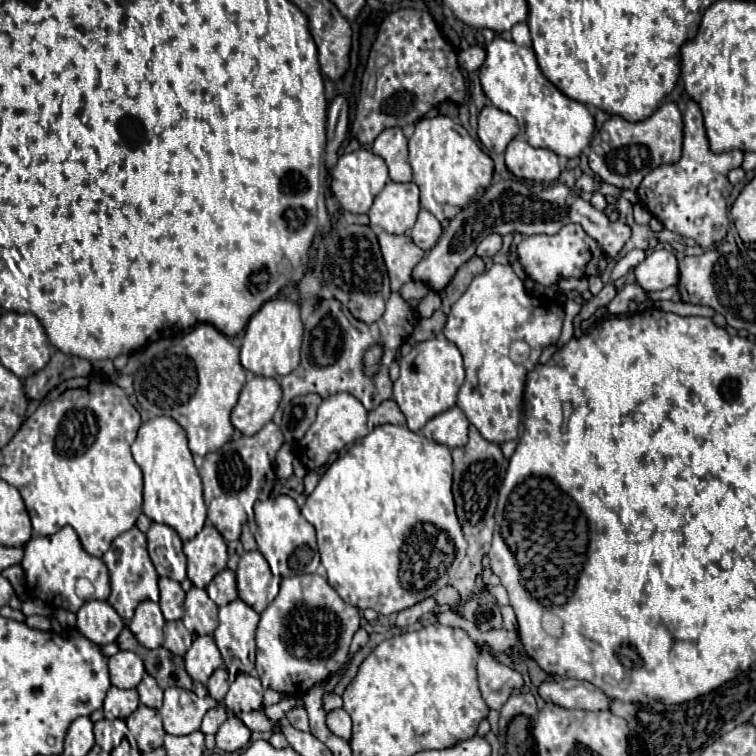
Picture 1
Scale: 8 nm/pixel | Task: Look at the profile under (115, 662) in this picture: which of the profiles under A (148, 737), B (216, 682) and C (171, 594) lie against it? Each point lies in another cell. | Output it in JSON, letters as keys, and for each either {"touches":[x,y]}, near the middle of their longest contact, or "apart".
{"A":"apart","B":"apart","C":"apart"}

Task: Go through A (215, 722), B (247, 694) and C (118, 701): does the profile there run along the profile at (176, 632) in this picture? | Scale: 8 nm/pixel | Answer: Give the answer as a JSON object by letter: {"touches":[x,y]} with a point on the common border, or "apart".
{"A":"apart","B":"apart","C":"apart"}

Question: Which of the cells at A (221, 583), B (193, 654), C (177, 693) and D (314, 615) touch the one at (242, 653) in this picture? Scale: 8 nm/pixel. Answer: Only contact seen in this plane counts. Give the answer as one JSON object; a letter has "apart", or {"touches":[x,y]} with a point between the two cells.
{"A":{"touches":[228,603]},"B":{"touches":[218,649]},"C":"apart","D":{"touches":[255,644]}}

